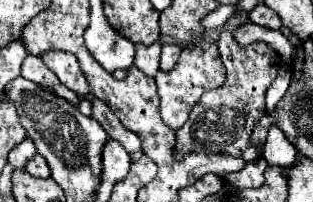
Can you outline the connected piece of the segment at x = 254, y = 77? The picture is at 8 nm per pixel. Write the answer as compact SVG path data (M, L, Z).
M225 25L217 39L221 61L227 69L227 79L221 87L205 93L193 107L187 123L177 129L177 159L189 151L201 149L241 157L251 143L255 123L265 115L265 93L279 73L279 63L273 61L273 49L267 43L255 41L249 45L239 45L235 41L235 31L235 27Z

